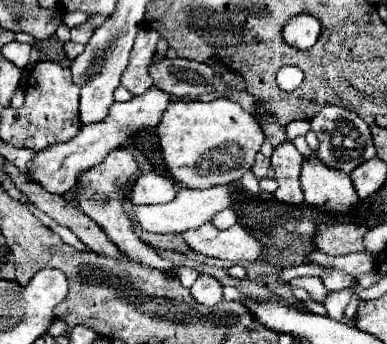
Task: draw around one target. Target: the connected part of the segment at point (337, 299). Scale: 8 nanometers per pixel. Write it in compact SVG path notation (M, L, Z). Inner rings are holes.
M343 289L343 291L335 291L335 293L331 293L331 295L327 297L327 301L325 301L325 309L327 309L327 313L329 313L331 319L335 319L335 321L343 321L343 323L347 323L347 325L353 325L353 317L349 319L349 317L345 315L347 293L353 293L353 289Z

